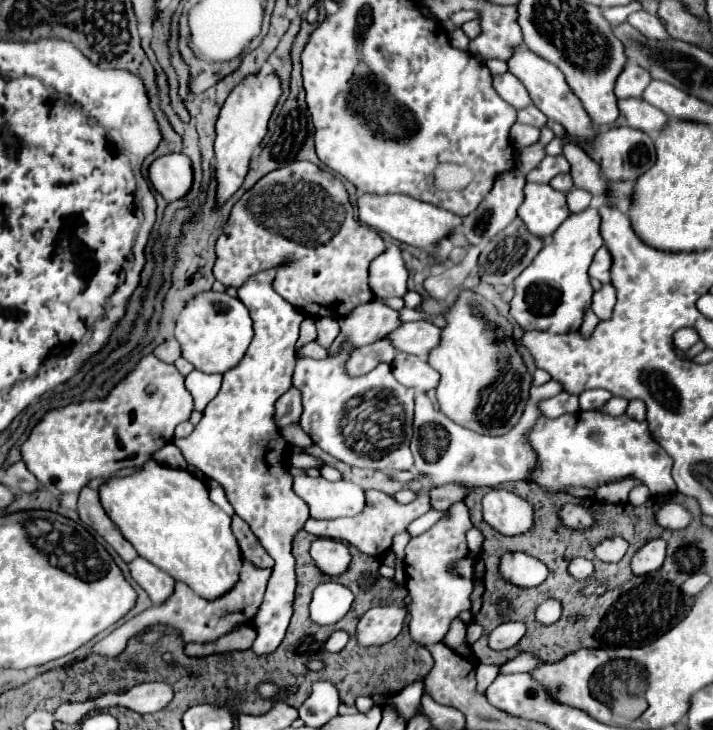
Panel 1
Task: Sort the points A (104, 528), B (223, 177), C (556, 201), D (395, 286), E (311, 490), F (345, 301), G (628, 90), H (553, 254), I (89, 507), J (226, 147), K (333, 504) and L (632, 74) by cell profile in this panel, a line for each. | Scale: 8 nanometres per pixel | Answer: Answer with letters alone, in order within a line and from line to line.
A I
B J
C
D
E K
F
G L
H

